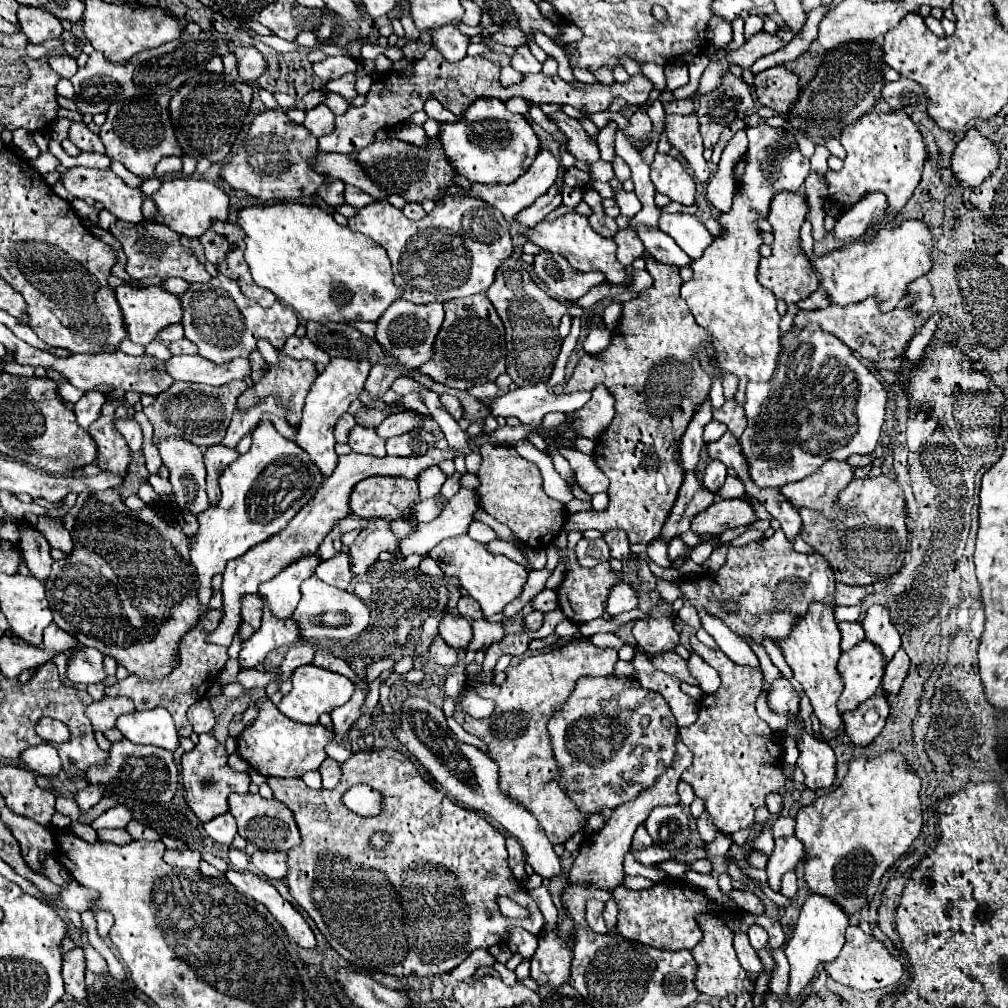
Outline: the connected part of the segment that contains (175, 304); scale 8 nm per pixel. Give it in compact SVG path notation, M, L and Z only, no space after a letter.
M122 284L116 288L116 298L118 298L118 304L120 304L122 314L124 314L128 338L132 342L142 344L142 346L150 344L158 336L158 332L164 330L166 326L182 322L182 300L180 300L180 296L176 296L164 288L158 288L158 286L134 288L130 284Z

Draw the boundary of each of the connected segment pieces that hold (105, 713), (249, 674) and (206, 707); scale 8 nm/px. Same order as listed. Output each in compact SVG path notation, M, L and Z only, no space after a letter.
M102 696L86 708L94 730L100 732L110 730L116 724L116 718L126 712L134 712L134 702L124 696Z
M242 668L236 676L236 684L244 686L246 690L252 690L256 686L268 686L268 682L276 680L278 676L276 674L270 674L270 672L258 672L254 668Z
M200 698L198 702L194 702L188 708L188 720L190 720L190 724L192 724L196 734L212 732L212 728L214 728L214 714L212 714L208 698Z

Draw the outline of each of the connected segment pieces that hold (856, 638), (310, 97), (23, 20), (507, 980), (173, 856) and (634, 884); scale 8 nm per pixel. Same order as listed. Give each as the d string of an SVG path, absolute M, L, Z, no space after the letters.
M838 622L838 628L842 632L842 652L864 640L864 630L860 622Z
M312 90L312 92L308 92L308 94L302 98L304 110L310 110L310 108L314 108L314 106L322 104L322 102L324 102L324 98L326 98L326 94L324 94L324 92L326 92L326 90Z
M20 6L18 8L18 26L28 36L28 42L40 44L62 34L62 24L52 14L46 14L40 8Z
M496 962L493 968L500 974L502 981L508 986L514 986L517 981L517 977L514 971L509 970L502 963Z
M166 850L166 864L170 864L172 868L192 868L198 870L198 862L200 862L200 852L196 850L184 850L184 852L170 852Z
M626 876L626 882L624 882L624 886L630 886L632 890L650 888L650 886L654 886L654 884L656 884L654 880L648 880L648 878L644 878L644 876Z

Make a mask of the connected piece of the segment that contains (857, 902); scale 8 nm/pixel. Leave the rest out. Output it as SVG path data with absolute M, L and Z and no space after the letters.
M888 750L874 758L856 756L854 760L850 760L846 778L832 794L818 796L810 806L800 808L794 834L804 842L804 848L808 852L804 878L812 892L834 898L834 902L838 902L846 910L846 914L850 914L850 924L858 924L858 914L870 902L884 872L922 834L922 802L918 796L920 786L922 780L908 764L906 756L896 750Z

